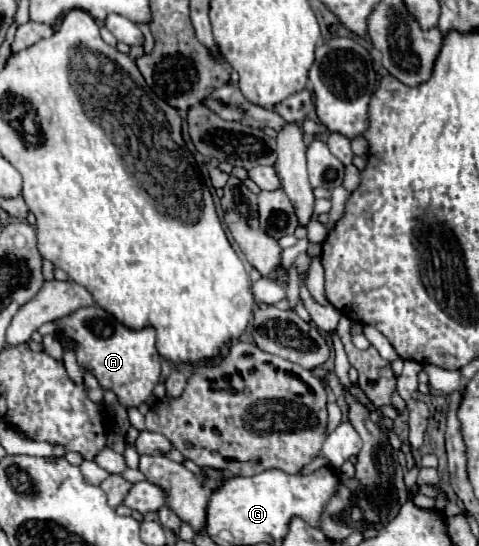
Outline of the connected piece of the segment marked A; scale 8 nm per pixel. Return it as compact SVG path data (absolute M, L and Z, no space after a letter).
M90 306L86 310L76 310L74 314L56 320L58 332L76 342L78 364L90 370L102 388L116 392L122 406L140 406L146 402L160 380L162 358L156 350L156 330L152 326L132 330L120 324L112 314L100 306Z

